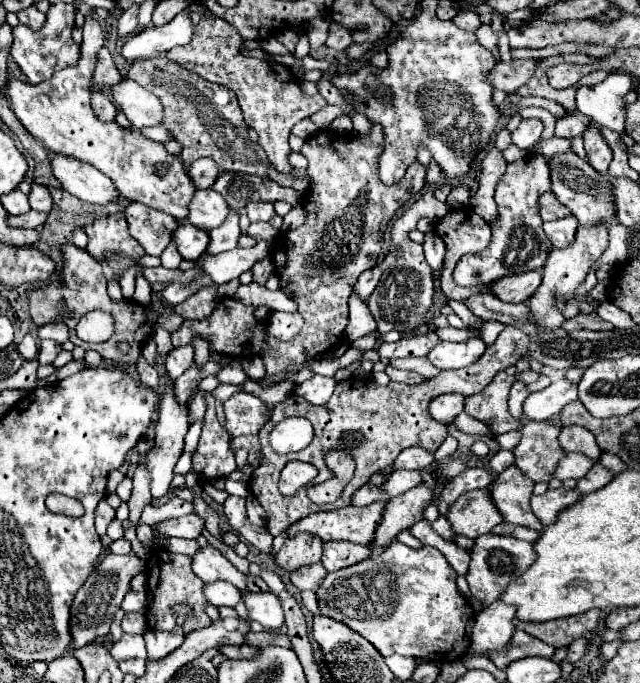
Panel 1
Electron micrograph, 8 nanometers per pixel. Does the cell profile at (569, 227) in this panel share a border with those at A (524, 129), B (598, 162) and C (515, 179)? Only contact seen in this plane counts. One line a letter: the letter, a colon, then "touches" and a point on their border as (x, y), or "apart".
A: apart
B: apart
C: touches (546, 235)

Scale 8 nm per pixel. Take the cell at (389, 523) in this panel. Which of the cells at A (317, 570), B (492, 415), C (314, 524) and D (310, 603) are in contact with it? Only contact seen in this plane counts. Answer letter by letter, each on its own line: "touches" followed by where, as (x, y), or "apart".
A: apart
B: apart
C: touches (378, 523)
D: apart

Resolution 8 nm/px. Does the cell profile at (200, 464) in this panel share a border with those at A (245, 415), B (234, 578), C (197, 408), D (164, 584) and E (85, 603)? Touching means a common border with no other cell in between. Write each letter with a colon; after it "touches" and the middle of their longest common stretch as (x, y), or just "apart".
A: touches (227, 431)
B: apart
C: touches (206, 405)
D: apart
E: apart

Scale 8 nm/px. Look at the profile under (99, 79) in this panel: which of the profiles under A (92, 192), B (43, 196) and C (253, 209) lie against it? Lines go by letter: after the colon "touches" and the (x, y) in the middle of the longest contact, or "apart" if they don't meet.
A: apart
B: apart
C: apart

